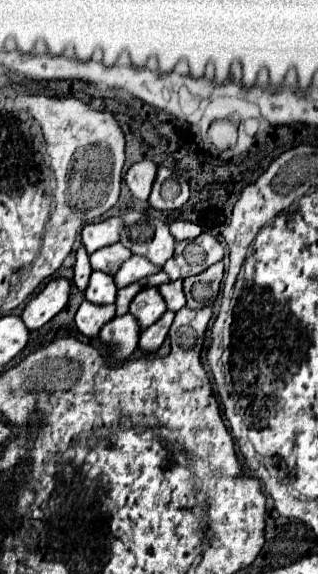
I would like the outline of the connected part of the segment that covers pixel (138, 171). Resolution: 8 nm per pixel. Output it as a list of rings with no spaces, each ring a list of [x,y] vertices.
[[[148,159],[138,161],[128,169],[126,185],[130,187],[130,191],[136,199],[140,199],[140,201],[148,199],[152,183],[156,179],[156,171],[158,171],[158,165],[154,161],[148,161]]]

